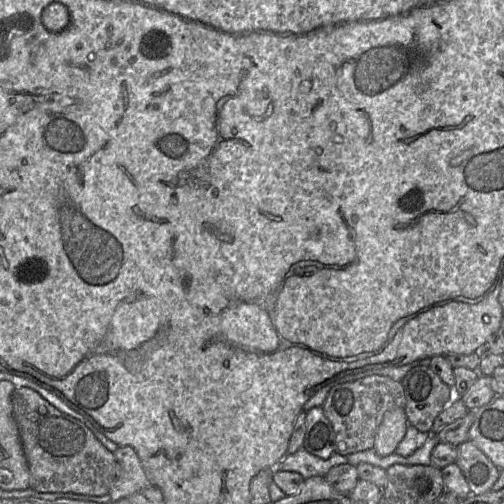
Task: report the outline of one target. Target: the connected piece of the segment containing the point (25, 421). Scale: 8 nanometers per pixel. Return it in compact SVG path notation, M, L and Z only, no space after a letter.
M21 387L12 394L13 416L18 424L30 472L30 487L41 493L75 493L88 496L109 495L116 479L116 459L94 436L77 412L67 406L63 412L34 390Z

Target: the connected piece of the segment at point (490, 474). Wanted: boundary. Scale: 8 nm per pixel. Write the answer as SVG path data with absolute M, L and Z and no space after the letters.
M469 440L458 445L457 451L455 464L462 471L471 494L491 491L501 470Z

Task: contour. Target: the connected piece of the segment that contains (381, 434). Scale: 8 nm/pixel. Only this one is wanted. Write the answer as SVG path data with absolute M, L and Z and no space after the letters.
M395 407L388 410L380 423L374 440L373 449L380 456L387 456L396 450L408 426L405 409Z

